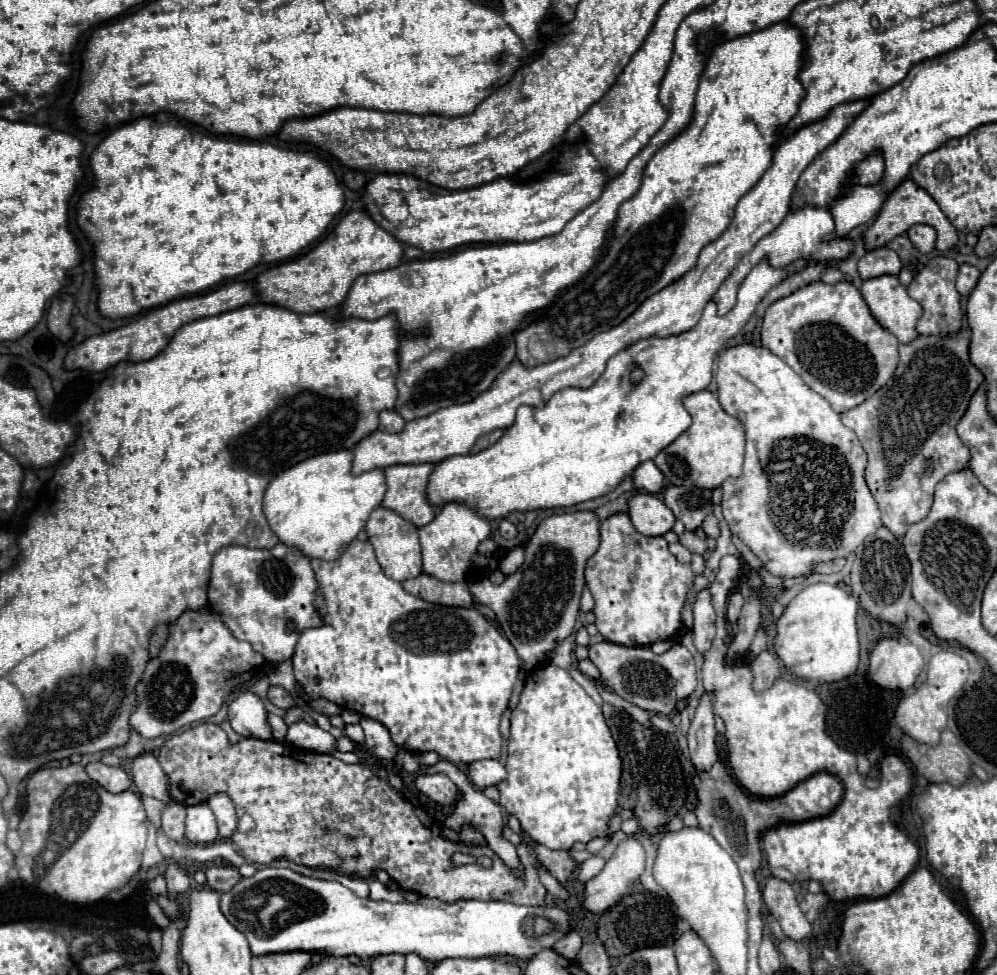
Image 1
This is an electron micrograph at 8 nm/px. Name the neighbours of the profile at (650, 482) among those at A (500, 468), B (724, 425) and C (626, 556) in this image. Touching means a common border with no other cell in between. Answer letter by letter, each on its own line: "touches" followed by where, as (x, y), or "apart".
A: touches (640, 464)
B: touches (660, 470)
C: apart

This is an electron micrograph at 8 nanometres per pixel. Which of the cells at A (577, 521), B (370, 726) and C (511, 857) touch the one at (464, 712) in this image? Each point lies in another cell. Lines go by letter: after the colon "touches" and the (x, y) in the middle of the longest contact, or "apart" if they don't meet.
A: touches (509, 642)
B: touches (383, 726)
C: touches (450, 761)

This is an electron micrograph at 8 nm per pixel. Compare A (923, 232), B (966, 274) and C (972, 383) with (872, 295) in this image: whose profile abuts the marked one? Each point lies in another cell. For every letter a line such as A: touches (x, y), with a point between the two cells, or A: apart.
A: apart
B: apart
C: touches (909, 341)

